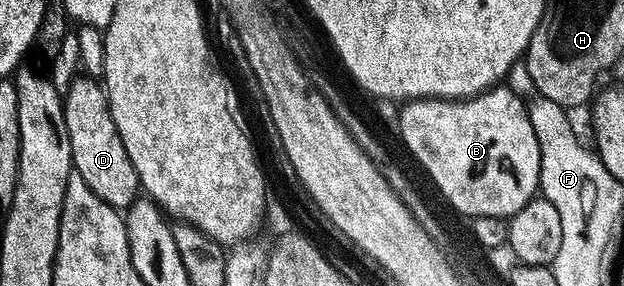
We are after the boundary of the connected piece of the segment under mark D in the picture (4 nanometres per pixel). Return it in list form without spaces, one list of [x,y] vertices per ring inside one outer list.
[[[74,78],[62,95],[66,133],[70,133],[72,165],[82,181],[86,181],[86,185],[90,185],[90,189],[94,189],[94,193],[106,201],[106,205],[126,209],[141,194],[140,178],[134,165],[130,165],[130,157],[126,157],[122,137],[118,137],[114,117],[108,108],[108,92],[95,78],[83,78]]]

